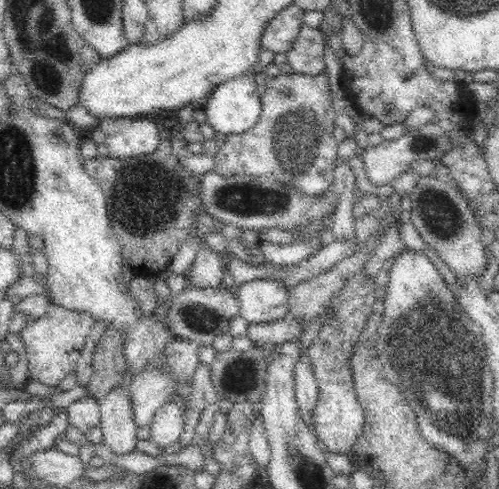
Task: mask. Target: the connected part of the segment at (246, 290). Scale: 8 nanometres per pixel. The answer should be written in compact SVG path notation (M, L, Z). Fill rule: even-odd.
M256 279L240 284L238 296L242 304L241 316L249 324L276 323L290 314L289 289L277 281Z

